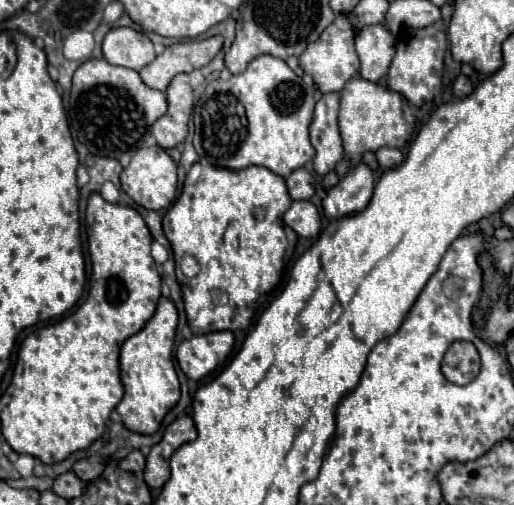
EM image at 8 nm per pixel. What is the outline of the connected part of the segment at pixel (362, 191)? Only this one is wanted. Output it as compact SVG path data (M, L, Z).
M360 161L328 191L326 199L322 201L324 215L330 219L338 219L346 213L358 213L358 209L364 209L366 201L370 201L372 191L374 173L364 161Z

